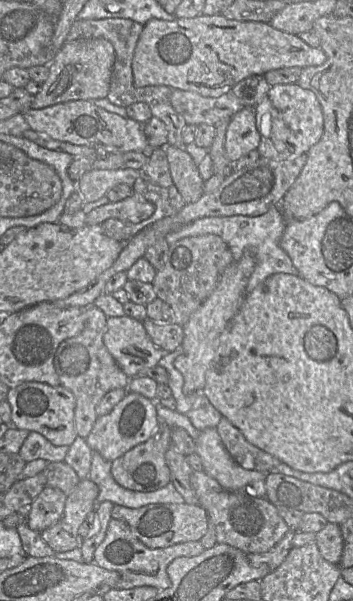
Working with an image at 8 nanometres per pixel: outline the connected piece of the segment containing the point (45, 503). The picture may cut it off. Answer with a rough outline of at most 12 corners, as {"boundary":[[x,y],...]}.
{"boundary":[[46,486],[25,512],[41,533],[59,522],[66,496]]}

